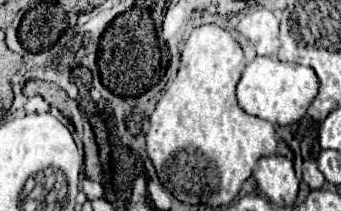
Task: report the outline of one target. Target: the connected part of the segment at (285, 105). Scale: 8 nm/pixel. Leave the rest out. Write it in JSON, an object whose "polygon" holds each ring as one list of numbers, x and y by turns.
{"polygon":[[256,57,246,65,238,83,238,105,254,117,266,119,272,125,290,125,304,117,318,93,318,77,312,67,298,63,282,63,274,57]]}

